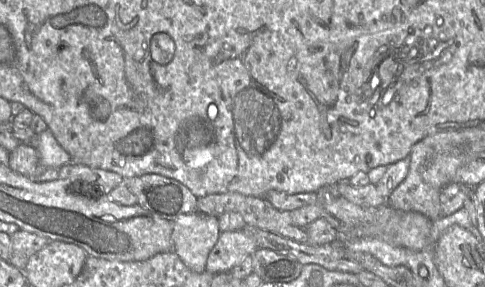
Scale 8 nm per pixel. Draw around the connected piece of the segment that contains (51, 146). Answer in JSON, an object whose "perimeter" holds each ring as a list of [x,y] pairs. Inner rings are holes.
{"perimeter":[[[46,129],[39,133],[36,141],[31,143],[35,146],[39,163],[48,167],[42,174],[30,177],[36,182],[52,181],[59,178],[59,168],[71,162],[70,155],[58,143],[50,129]]]}

